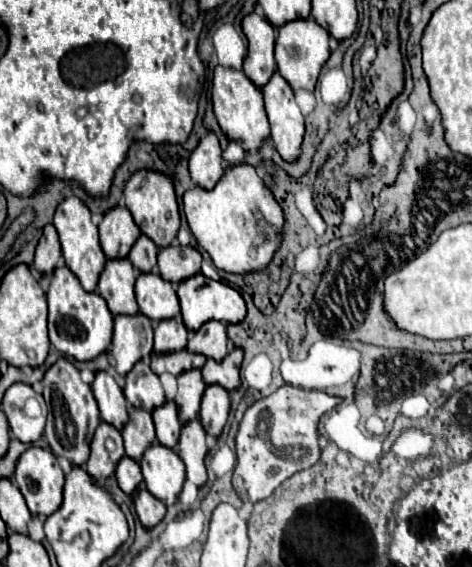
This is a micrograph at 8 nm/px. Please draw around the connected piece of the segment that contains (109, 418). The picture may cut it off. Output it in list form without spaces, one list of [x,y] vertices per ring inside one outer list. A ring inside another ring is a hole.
[[[97,372],[91,388],[99,404],[101,420],[115,426],[117,430],[123,430],[123,426],[129,420],[129,412],[127,412],[127,400],[123,398],[123,390],[117,386],[115,378],[107,372]]]

